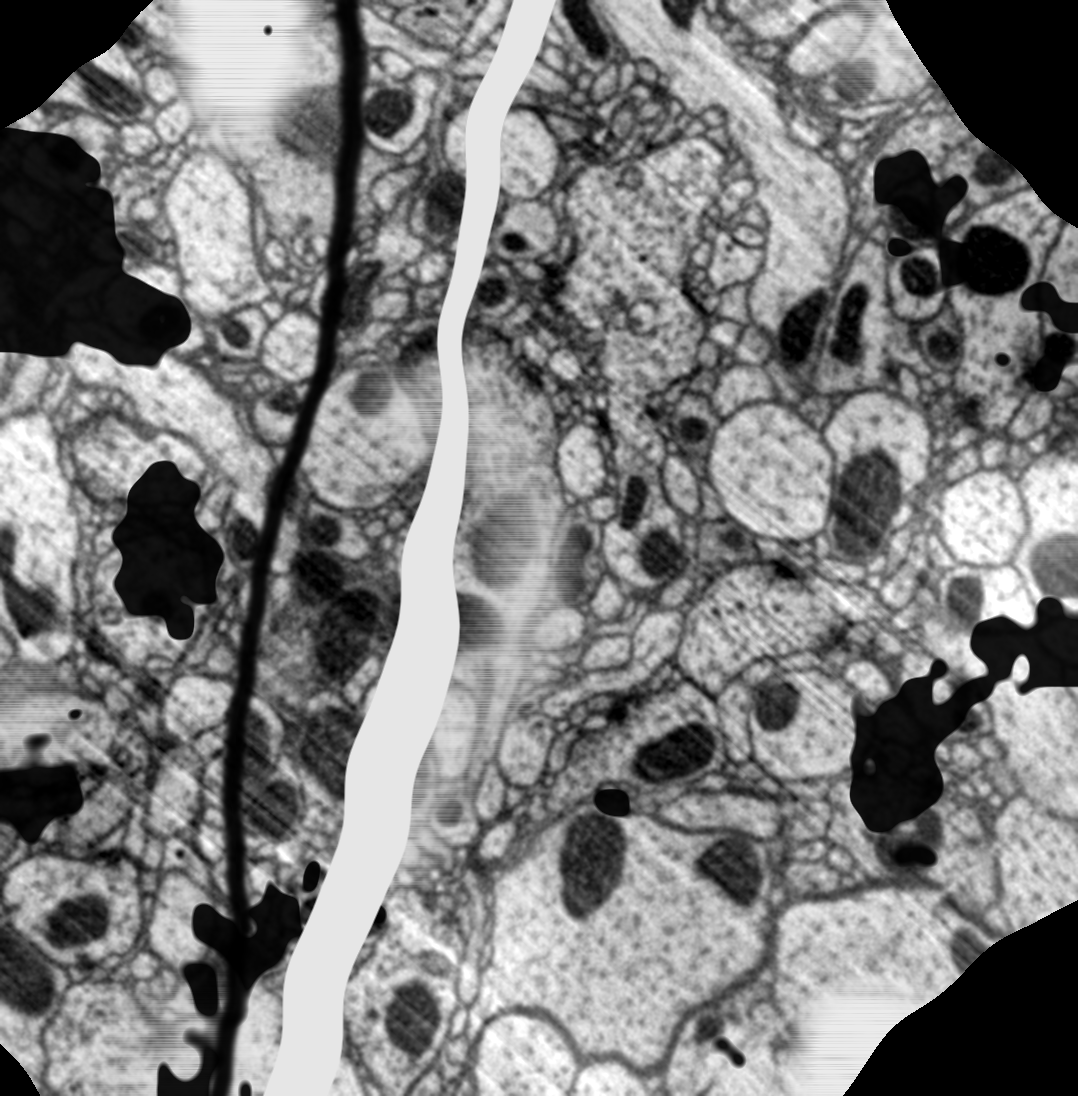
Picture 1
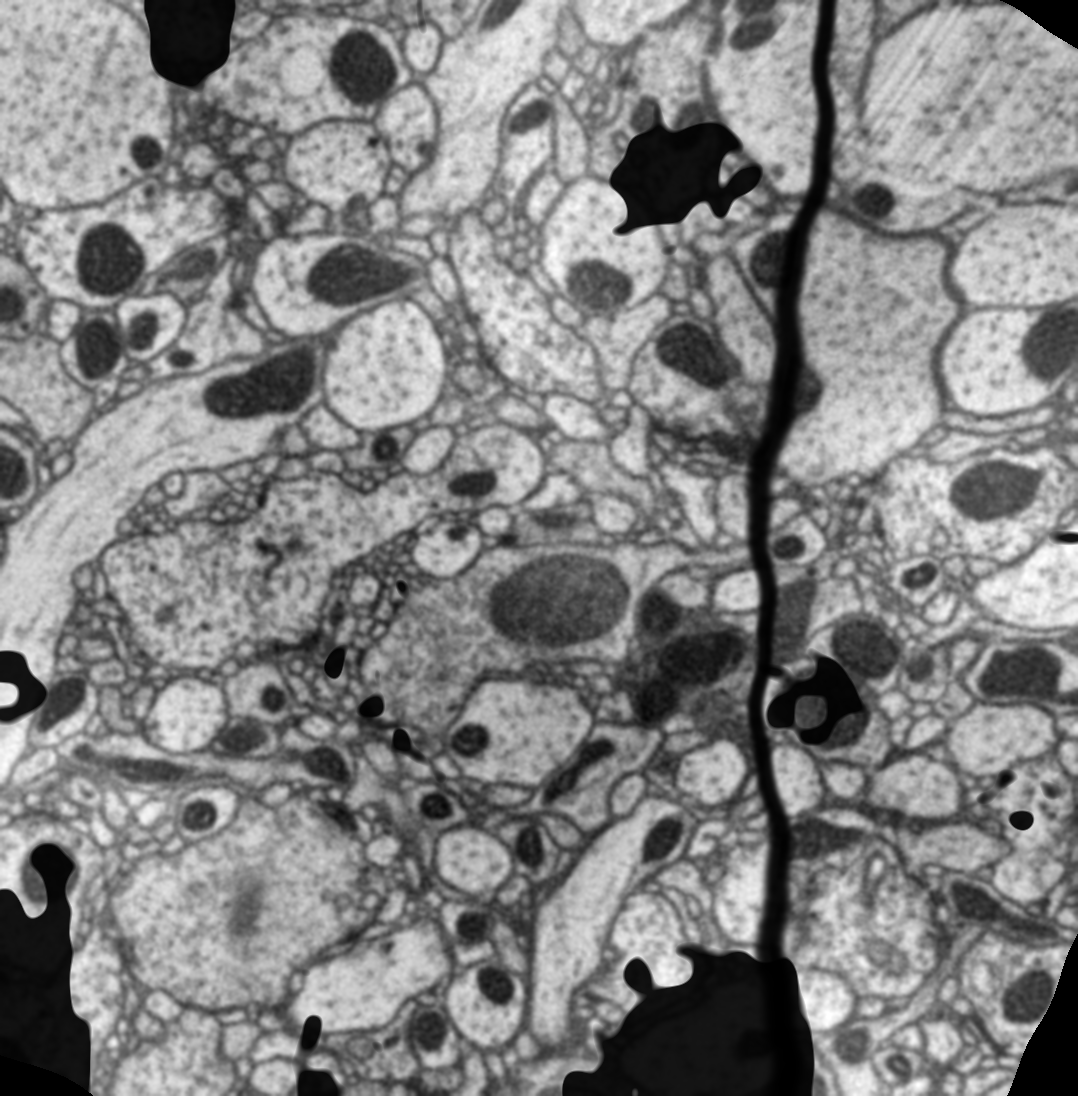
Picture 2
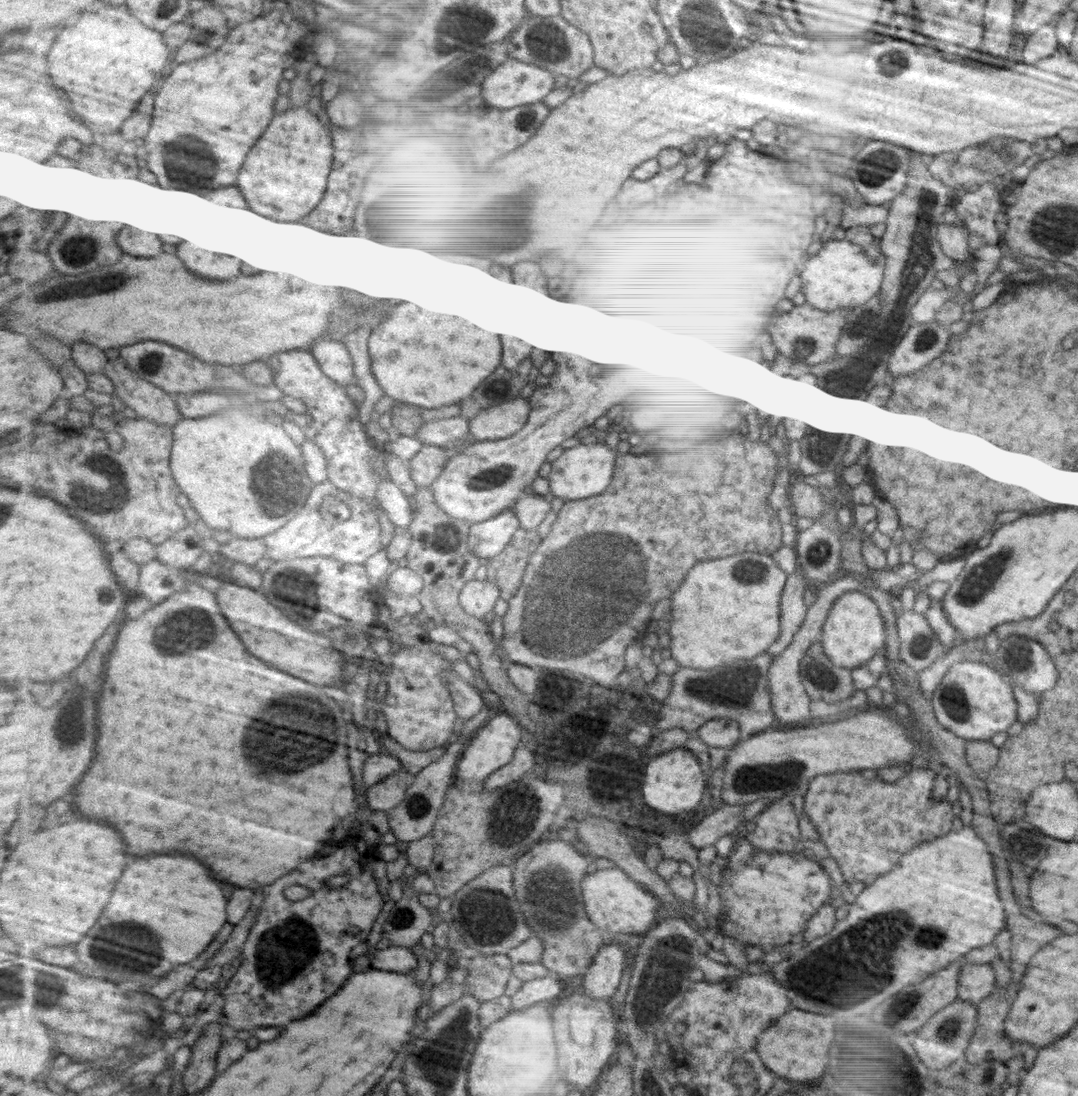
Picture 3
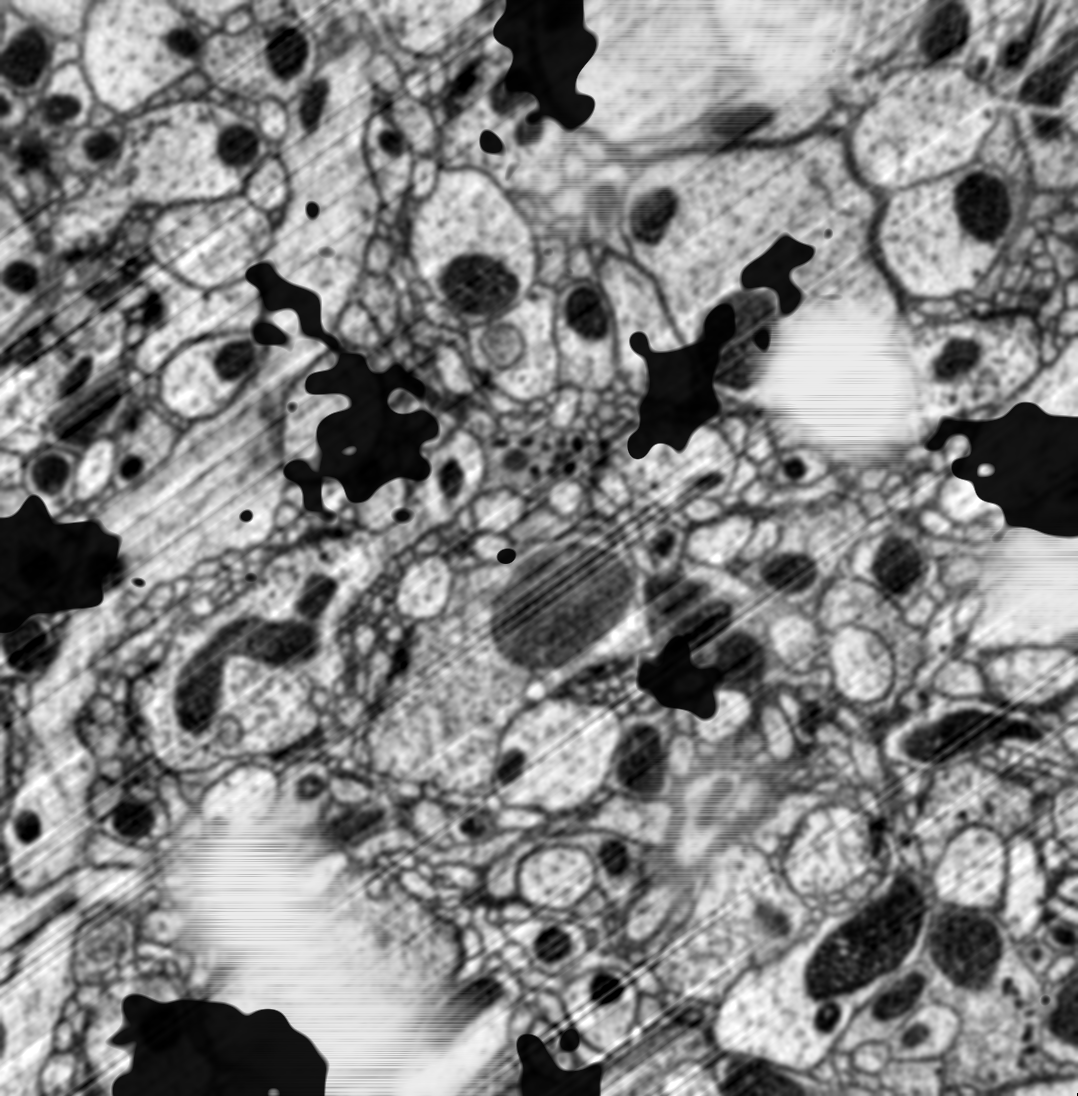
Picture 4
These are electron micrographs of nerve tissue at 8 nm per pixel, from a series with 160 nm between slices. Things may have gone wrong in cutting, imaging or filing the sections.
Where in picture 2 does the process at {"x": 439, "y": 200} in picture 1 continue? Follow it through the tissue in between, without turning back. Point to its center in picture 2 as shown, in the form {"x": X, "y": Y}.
{"x": 243, "y": 736}

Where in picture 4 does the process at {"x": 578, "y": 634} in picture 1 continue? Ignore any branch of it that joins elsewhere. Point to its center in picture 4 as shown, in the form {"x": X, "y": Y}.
{"x": 566, "y": 496}

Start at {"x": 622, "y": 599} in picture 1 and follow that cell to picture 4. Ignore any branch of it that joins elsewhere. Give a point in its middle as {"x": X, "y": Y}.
{"x": 495, "y": 512}

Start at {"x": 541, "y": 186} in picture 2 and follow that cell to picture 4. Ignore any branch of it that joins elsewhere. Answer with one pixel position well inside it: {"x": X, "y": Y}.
{"x": 425, "y": 172}

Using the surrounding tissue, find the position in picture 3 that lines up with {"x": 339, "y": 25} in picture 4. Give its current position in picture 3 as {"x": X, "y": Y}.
{"x": 44, "y": 292}

